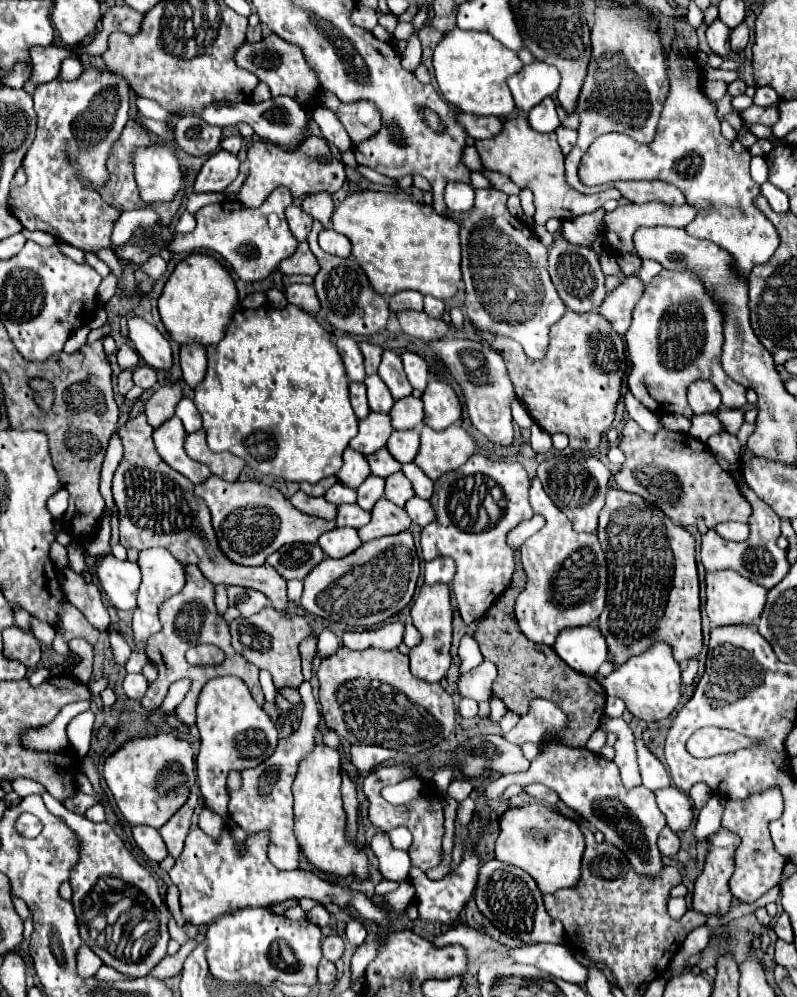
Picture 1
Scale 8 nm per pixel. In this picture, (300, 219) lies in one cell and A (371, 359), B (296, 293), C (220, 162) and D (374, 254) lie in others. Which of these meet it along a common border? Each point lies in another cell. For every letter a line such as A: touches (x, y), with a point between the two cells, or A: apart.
A: apart
B: apart
C: apart
D: apart

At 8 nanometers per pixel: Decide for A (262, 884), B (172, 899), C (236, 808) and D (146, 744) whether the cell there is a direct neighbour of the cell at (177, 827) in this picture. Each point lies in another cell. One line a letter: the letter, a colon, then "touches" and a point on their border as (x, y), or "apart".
A: touches (184, 844)
B: apart
C: apart
D: touches (177, 810)

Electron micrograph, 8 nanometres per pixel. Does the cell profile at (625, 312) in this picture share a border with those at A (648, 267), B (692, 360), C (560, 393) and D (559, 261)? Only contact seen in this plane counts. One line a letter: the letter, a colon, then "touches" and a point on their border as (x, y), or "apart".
A: touches (640, 280)
B: touches (632, 312)
C: touches (610, 324)
D: touches (602, 302)

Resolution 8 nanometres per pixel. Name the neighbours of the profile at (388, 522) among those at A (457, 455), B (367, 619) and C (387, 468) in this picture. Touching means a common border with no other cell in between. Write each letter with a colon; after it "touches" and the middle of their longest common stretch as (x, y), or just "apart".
A: apart
B: touches (385, 535)
C: apart

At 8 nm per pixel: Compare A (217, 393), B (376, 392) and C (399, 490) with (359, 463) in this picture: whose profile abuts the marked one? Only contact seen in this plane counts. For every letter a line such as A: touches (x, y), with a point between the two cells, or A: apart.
A: touches (342, 460)
B: apart
C: apart

